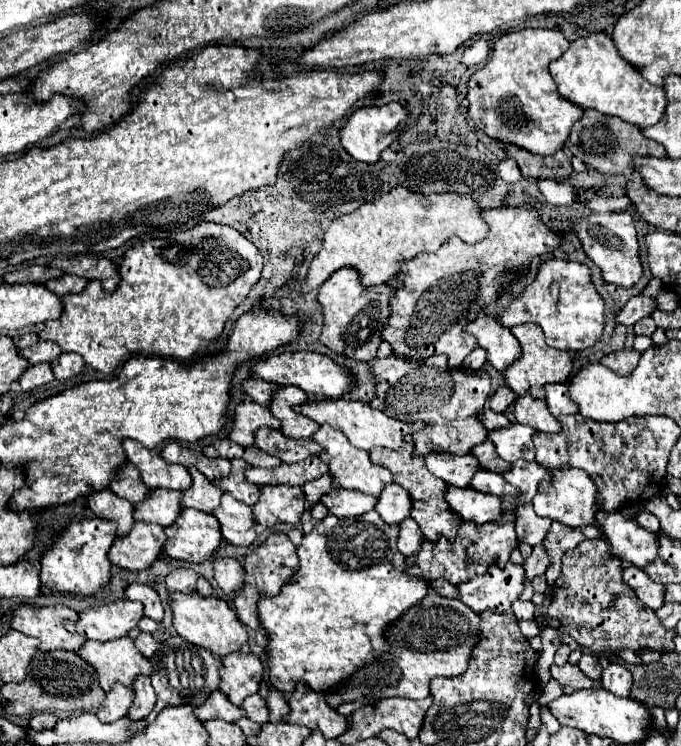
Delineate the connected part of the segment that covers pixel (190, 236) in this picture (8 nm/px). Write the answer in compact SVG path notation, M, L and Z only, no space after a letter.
M213 222L185 224L183 230L169 238L151 238L127 250L123 262L119 264L121 286L115 292L105 292L101 282L93 280L85 292L63 298L63 316L47 322L39 336L57 342L63 352L81 354L89 366L105 374L113 374L119 364L129 358L129 354L187 360L205 350L211 342L219 340L225 322L245 300L251 286L259 280L261 268L263 256L259 248L235 228Z

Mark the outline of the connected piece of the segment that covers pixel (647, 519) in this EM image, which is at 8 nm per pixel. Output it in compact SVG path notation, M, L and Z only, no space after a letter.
M641 512L637 518L635 518L643 528L647 528L647 530L651 530L651 532L661 532L661 526L659 526L659 520L651 514L651 512Z

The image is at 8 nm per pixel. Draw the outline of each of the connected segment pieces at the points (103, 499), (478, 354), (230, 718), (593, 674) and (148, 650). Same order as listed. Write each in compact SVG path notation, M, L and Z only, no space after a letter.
M101 490L97 494L91 494L87 500L87 506L101 518L117 522L117 536L129 534L129 530L135 524L133 518L133 504L125 502L123 498L117 498L111 490Z
M477 346L477 348L465 358L463 368L469 368L469 370L481 370L485 362L487 362L487 352L485 352L481 346Z
M217 690L211 694L211 698L205 704L195 708L195 714L197 718L201 718L201 722L213 720L213 718L219 718L225 722L237 722L239 718L245 716L245 710L241 706L235 706L223 692Z
M585 654L579 662L579 668L589 676L589 678L601 678L601 664L599 664L599 656L597 654Z
M141 632L139 638L135 638L135 644L141 650L141 654L145 654L147 658L151 658L157 652L157 648L159 648L159 644L155 642L155 638L149 632Z

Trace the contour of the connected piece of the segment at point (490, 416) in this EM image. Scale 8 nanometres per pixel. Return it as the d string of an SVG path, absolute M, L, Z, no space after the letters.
M489 408L485 412L481 412L481 424L487 426L487 430L499 430L503 426L511 426L511 422L507 420L505 414L497 414L497 412L491 412Z

